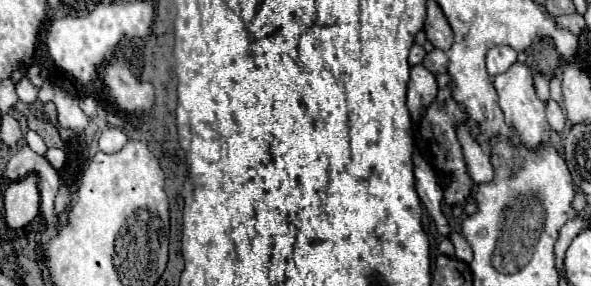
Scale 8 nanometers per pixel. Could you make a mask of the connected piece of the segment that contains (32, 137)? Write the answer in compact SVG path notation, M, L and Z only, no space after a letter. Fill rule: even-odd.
M28 130L24 138L26 138L26 142L28 142L28 146L30 146L30 148L32 148L34 152L40 152L42 156L46 154L46 146L44 146L44 140L42 140L42 138L40 138L40 136L36 134L36 132L32 132L32 130Z

